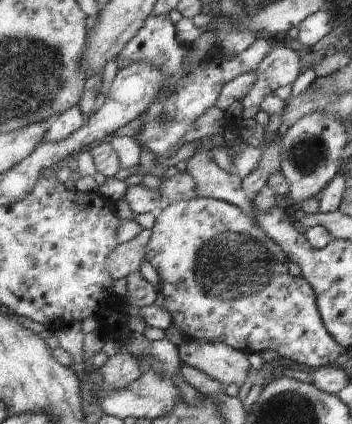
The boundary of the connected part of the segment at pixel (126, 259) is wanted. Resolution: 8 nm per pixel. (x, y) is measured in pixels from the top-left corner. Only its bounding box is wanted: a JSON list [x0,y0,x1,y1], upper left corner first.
[108,229,152,279]

